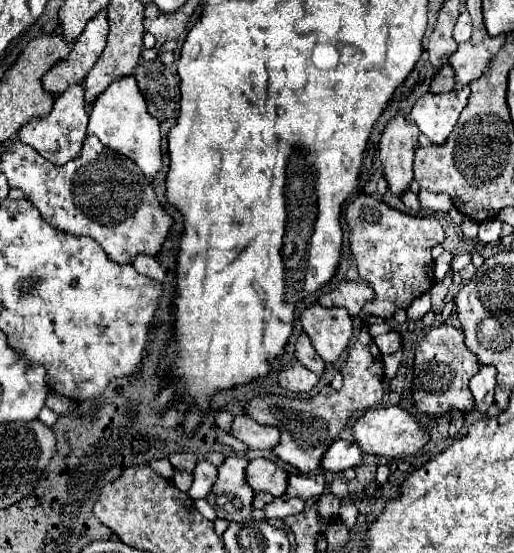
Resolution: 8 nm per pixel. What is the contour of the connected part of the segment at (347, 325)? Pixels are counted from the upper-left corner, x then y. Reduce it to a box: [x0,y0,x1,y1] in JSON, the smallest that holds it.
[301,303,353,363]

